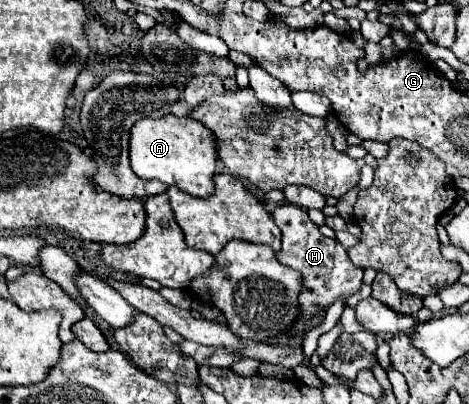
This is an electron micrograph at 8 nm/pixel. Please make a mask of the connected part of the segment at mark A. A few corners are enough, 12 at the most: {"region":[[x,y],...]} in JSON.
{"region":[[191,117],[141,119],[129,159],[141,179],[213,193],[215,137]]}

